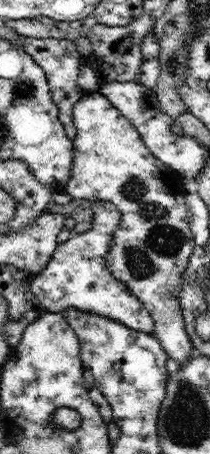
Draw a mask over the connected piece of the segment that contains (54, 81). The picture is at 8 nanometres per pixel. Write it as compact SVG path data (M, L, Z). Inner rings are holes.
M52 35L44 38L22 36L22 44L20 46L44 70L51 98L59 107L59 120L62 122L67 136L73 141L76 135L76 128L72 119L72 108L82 96L86 95L83 89L77 86L78 64L82 57L78 53L74 41L53 37Z

